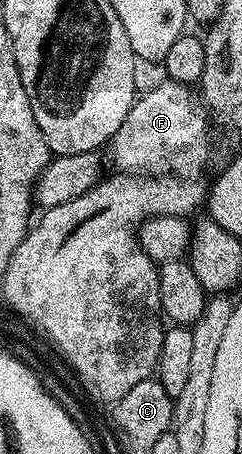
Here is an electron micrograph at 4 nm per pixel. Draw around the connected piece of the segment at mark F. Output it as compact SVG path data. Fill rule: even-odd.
M161 80L161 85L156 85L148 94L137 96L136 102L132 104L132 109L126 115L126 119L122 123L122 127L118 127L118 131L112 137L110 142L110 150L112 149L112 161L117 165L119 172L124 175L196 175L200 168L208 161L208 121L210 125L210 114L204 108L199 96L189 86L170 81Z

